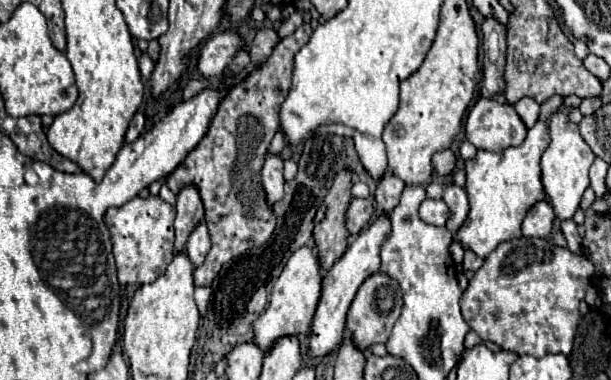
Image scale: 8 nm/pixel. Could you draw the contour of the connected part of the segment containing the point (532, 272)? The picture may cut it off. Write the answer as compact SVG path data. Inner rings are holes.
M515 238L503 242L489 254L485 264L469 280L463 292L461 308L465 322L481 336L481 340L495 342L503 350L515 354L531 354L541 358L545 354L569 354L579 324L579 302L585 298L585 290L595 276L595 264L585 254L575 254L569 248L561 248L547 238Z

